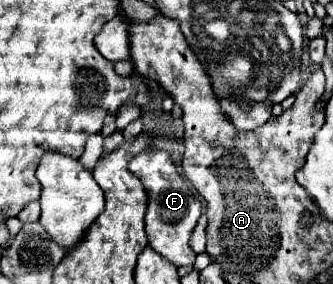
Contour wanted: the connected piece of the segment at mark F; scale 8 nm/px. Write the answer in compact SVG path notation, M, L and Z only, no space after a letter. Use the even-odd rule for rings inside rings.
M149 148L137 154L129 162L129 170L135 172L137 178L141 178L149 194L149 204L145 214L145 230L149 236L149 246L175 266L193 266L197 254L189 246L189 238L201 216L201 204L199 198L195 196L193 186L177 174L169 152L159 148Z

